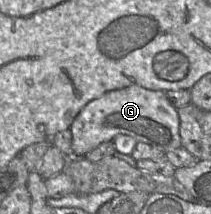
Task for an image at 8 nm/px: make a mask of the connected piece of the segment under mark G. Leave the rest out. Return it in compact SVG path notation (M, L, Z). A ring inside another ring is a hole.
M138 85L109 91L90 101L70 126L74 158L82 158L103 142L117 135L128 135L137 142L147 143L164 153L182 146L178 111L164 91L154 91Z

